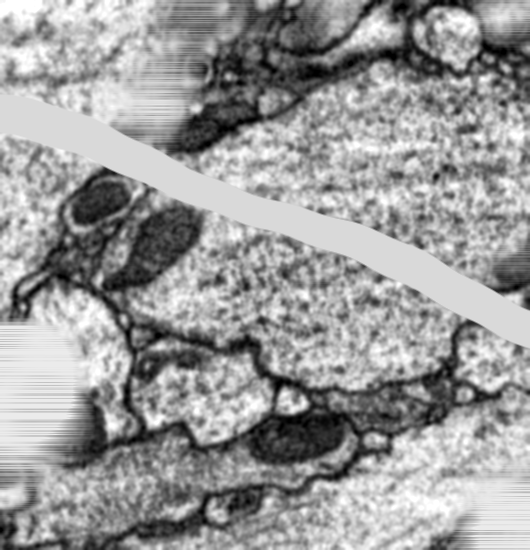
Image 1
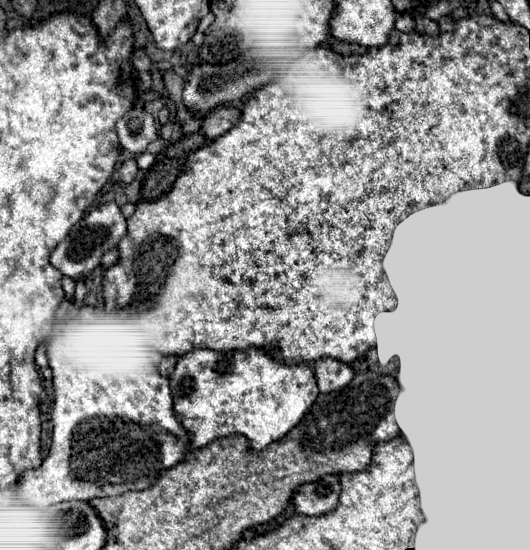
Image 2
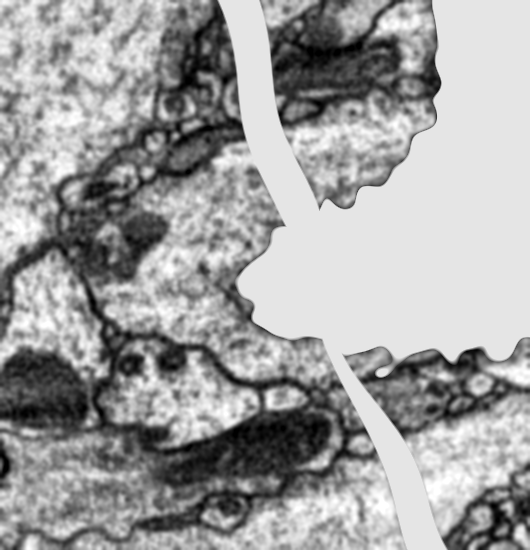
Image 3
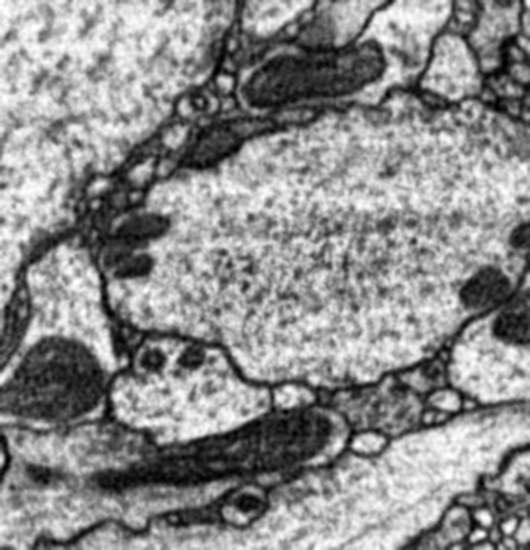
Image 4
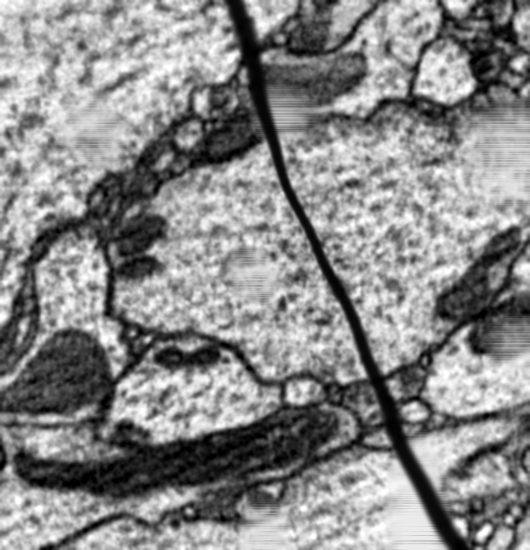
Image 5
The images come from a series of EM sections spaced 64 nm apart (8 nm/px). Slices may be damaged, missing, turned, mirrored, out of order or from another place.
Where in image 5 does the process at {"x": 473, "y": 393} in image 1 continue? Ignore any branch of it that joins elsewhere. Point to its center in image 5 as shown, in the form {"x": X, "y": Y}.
{"x": 413, "y": 411}

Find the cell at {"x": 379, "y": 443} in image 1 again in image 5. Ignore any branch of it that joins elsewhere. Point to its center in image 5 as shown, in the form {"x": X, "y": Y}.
{"x": 383, "y": 438}

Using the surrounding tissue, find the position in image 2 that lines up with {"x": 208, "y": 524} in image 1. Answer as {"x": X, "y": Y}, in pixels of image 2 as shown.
{"x": 296, "y": 514}

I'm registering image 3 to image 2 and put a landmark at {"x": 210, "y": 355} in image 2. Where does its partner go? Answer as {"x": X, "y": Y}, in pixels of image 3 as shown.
{"x": 164, "y": 341}

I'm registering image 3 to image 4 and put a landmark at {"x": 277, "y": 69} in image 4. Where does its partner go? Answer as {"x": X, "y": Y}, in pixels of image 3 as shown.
{"x": 291, "y": 64}

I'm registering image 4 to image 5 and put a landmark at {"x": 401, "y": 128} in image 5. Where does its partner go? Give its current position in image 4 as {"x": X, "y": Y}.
{"x": 413, "y": 123}

